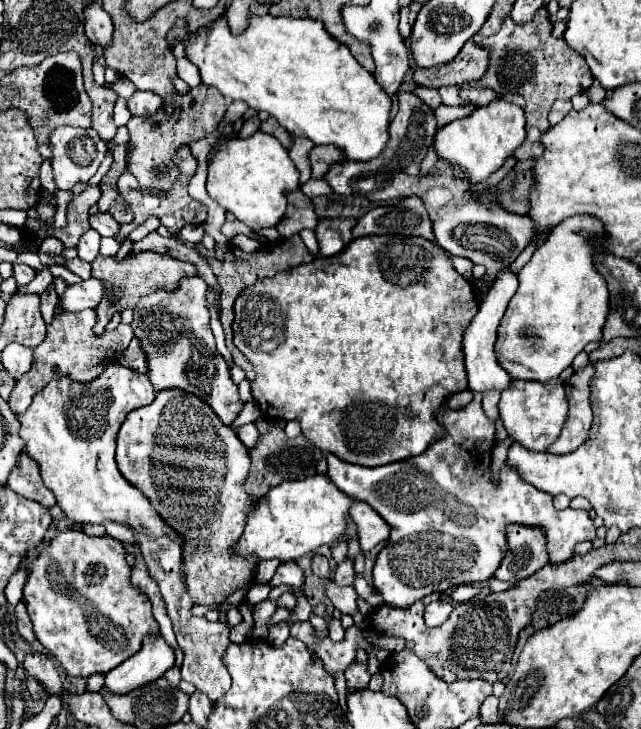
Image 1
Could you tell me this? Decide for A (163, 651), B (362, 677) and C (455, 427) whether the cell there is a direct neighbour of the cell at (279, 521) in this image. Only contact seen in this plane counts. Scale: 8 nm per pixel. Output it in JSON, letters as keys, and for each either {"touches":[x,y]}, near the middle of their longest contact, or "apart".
{"A":"apart","B":"apart","C":{"touches":[338,488]}}

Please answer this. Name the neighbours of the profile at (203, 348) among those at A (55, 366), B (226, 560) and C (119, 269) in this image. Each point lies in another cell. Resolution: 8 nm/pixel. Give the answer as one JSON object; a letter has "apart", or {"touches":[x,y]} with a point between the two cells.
{"A":{"touches":[132,329]},"B":{"touches":[200,399]},"C":{"touches":[163,289]}}

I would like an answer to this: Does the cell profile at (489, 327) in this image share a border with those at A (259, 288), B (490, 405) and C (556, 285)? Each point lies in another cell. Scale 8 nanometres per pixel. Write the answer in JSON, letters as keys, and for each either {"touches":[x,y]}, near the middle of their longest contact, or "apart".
{"A":{"touches":[461,345]},"B":{"touches":[492,389]},"C":{"touches":[496,332]}}

